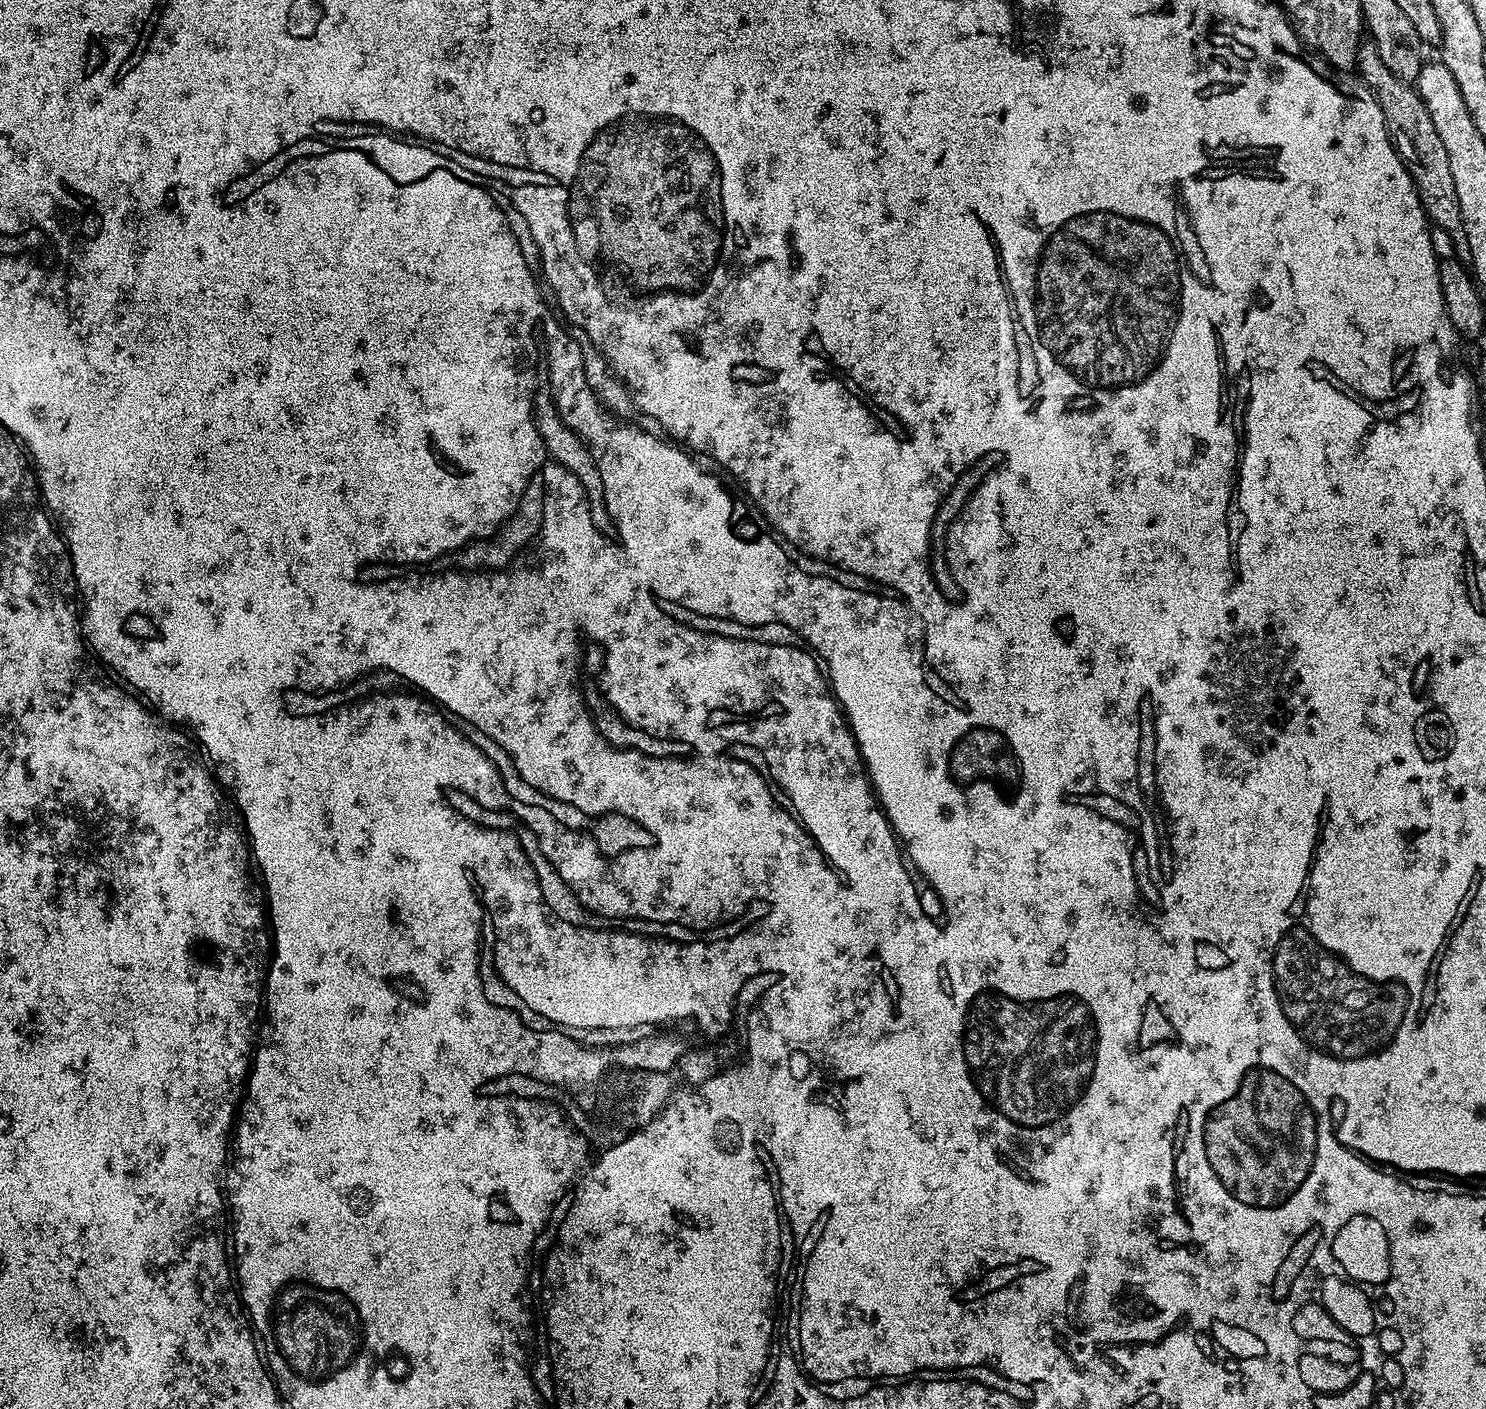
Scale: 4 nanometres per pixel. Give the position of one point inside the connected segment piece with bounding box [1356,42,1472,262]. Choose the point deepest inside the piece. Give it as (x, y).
(1412, 131)

